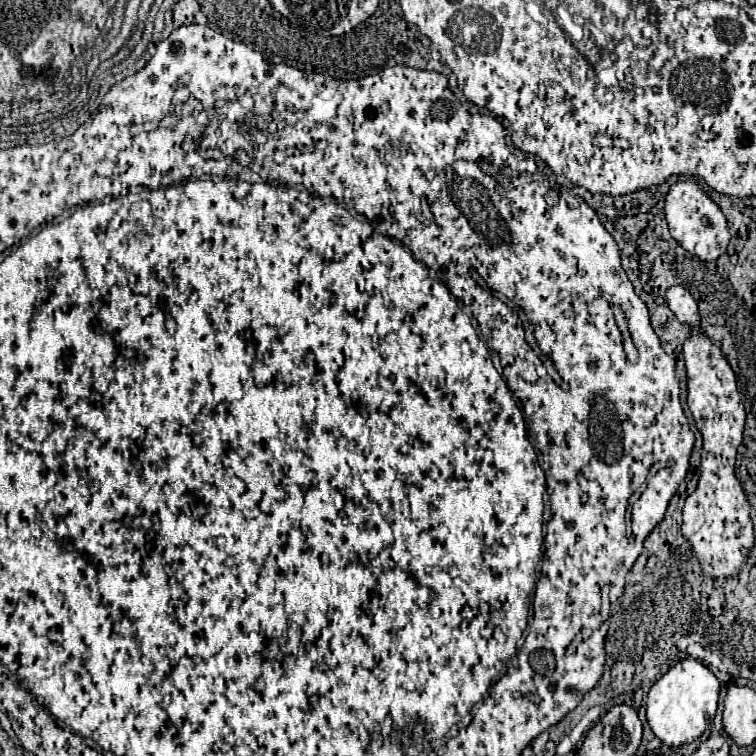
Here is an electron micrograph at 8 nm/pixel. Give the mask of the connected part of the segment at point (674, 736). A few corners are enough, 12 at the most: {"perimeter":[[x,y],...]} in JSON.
{"perimeter":[[699,660],[675,662],[647,694],[667,746],[699,740],[721,684]]}

